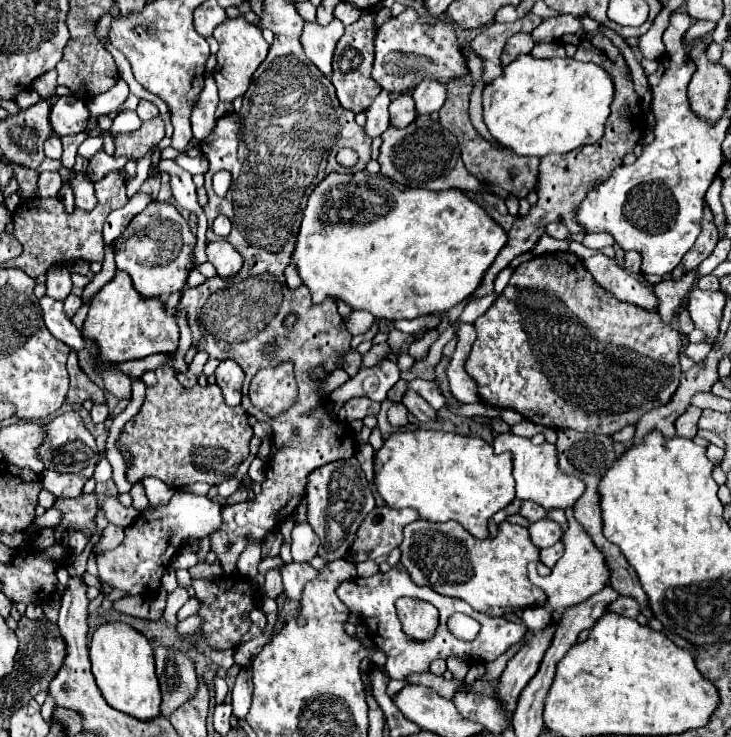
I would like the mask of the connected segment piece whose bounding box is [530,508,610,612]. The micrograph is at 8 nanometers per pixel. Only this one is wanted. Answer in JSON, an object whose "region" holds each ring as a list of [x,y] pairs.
{"region":[[[567,508],[565,510],[566,518],[568,518],[568,532],[564,534],[564,556],[556,562],[556,566],[552,568],[552,574],[550,576],[538,576],[536,572],[530,574],[530,580],[542,588],[546,592],[546,598],[548,598],[548,604],[554,612],[562,612],[570,606],[576,606],[576,604],[582,604],[584,600],[588,600],[590,596],[594,596],[596,592],[600,592],[600,588],[604,588],[608,584],[608,578],[610,578],[610,572],[608,572],[608,566],[604,564],[604,556],[600,554],[600,550],[592,544],[590,536],[584,532],[584,528],[576,522],[574,518],[574,510]]]}

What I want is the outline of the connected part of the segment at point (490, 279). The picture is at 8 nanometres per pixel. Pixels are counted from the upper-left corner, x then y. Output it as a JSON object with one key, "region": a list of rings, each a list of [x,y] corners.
{"region":[[[586,32],[582,36],[582,42],[580,42],[576,54],[574,54],[574,60],[594,62],[596,66],[604,68],[610,74],[612,82],[614,82],[616,90],[614,90],[614,100],[612,100],[612,114],[608,116],[608,122],[606,122],[606,134],[596,144],[590,144],[590,146],[584,146],[584,148],[576,148],[576,152],[566,152],[564,156],[546,156],[544,160],[540,160],[538,182],[536,182],[538,202],[532,206],[532,210],[530,210],[528,216],[518,218],[514,222],[512,230],[508,232],[506,246],[500,250],[500,254],[496,256],[496,260],[492,262],[492,266],[488,268],[488,272],[484,274],[480,286],[476,288],[474,296],[470,296],[470,300],[492,294],[496,274],[502,268],[506,268],[516,256],[520,256],[524,252],[530,252],[532,246],[536,244],[536,240],[544,234],[544,226],[546,224],[550,224],[550,222],[562,222],[562,224],[566,224],[566,228],[572,234],[586,234],[584,226],[576,218],[576,212],[578,212],[582,200],[586,198],[586,192],[590,192],[598,184],[606,182],[610,178],[612,170],[616,170],[618,166],[622,166],[622,158],[626,154],[632,154],[634,146],[644,136],[646,122],[644,122],[644,112],[642,112],[642,106],[640,106],[640,96],[634,90],[632,72],[630,72],[630,68],[628,68],[628,64],[624,60],[622,52],[612,44],[612,40],[606,38],[602,32],[598,32],[594,36]]]}

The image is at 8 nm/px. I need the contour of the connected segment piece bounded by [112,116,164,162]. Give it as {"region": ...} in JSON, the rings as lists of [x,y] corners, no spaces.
{"region":[[[160,116],[146,120],[146,122],[142,122],[142,126],[136,132],[128,132],[128,134],[114,132],[112,138],[114,138],[114,146],[116,146],[114,158],[126,156],[128,160],[138,162],[154,146],[158,146],[158,142],[164,138],[164,120]]]}

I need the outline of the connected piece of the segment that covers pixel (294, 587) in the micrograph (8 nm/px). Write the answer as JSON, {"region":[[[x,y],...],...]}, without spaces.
{"region":[[[300,562],[284,564],[282,582],[284,582],[286,598],[292,602],[300,602],[304,586],[314,578],[318,578],[318,570],[314,570],[310,564],[300,564]]]}

